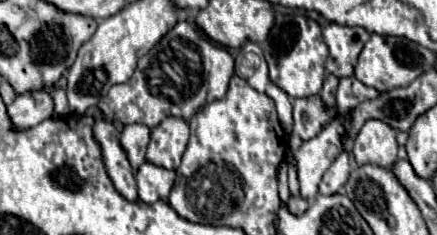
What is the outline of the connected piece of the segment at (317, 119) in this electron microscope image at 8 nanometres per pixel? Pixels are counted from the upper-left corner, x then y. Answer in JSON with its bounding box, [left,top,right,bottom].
[290,95,334,149]

